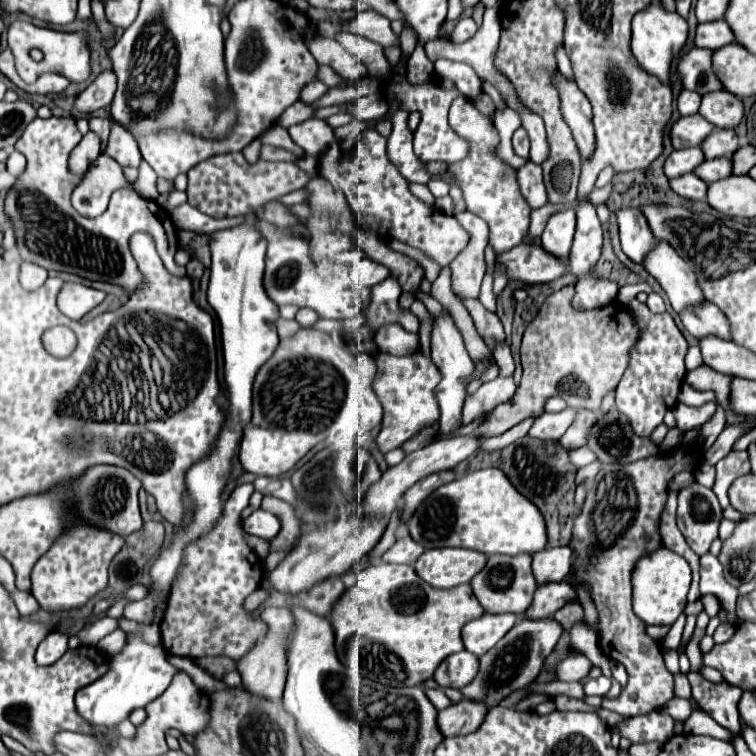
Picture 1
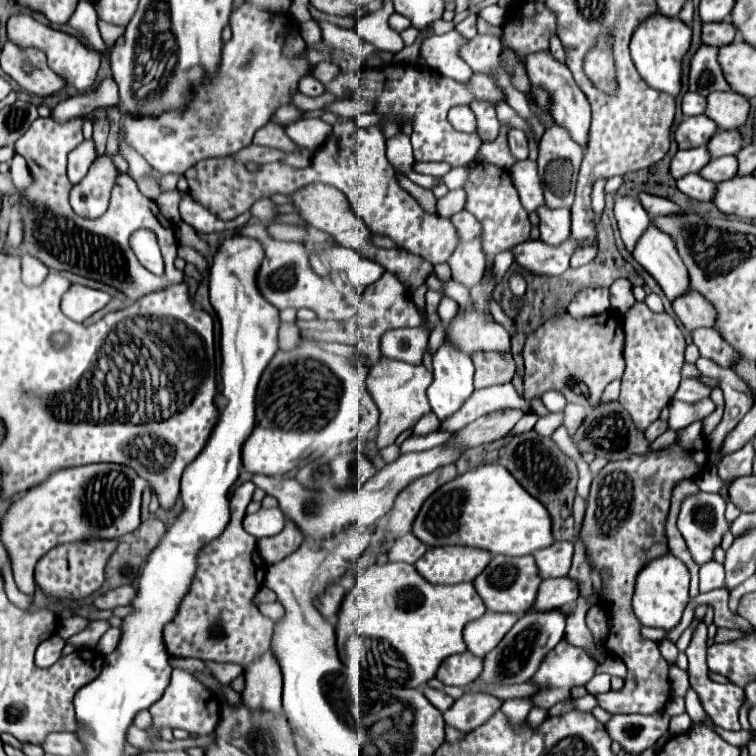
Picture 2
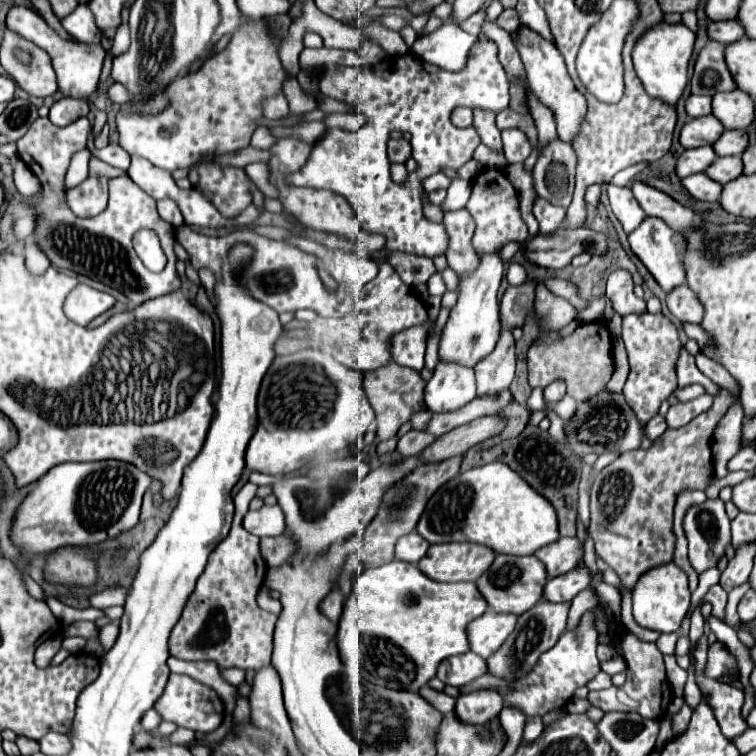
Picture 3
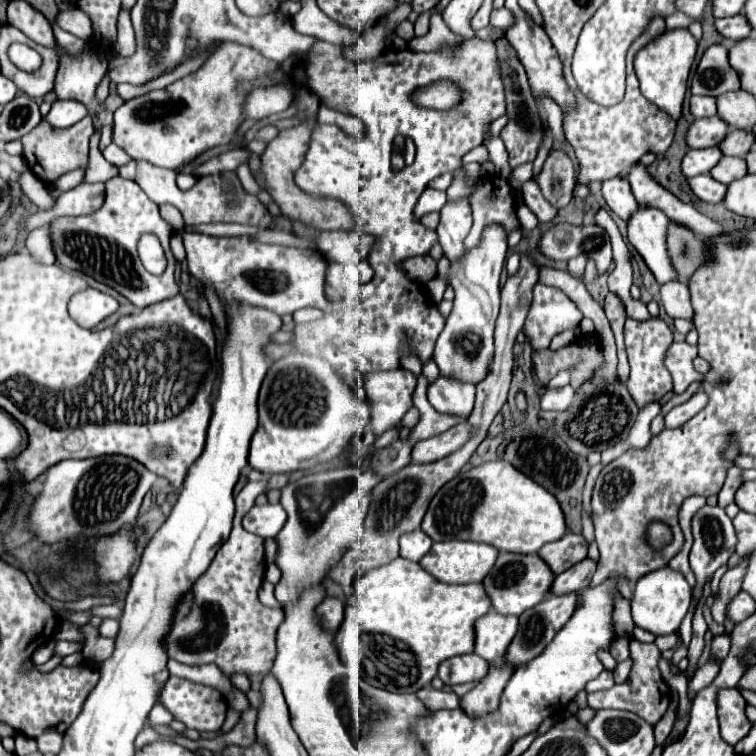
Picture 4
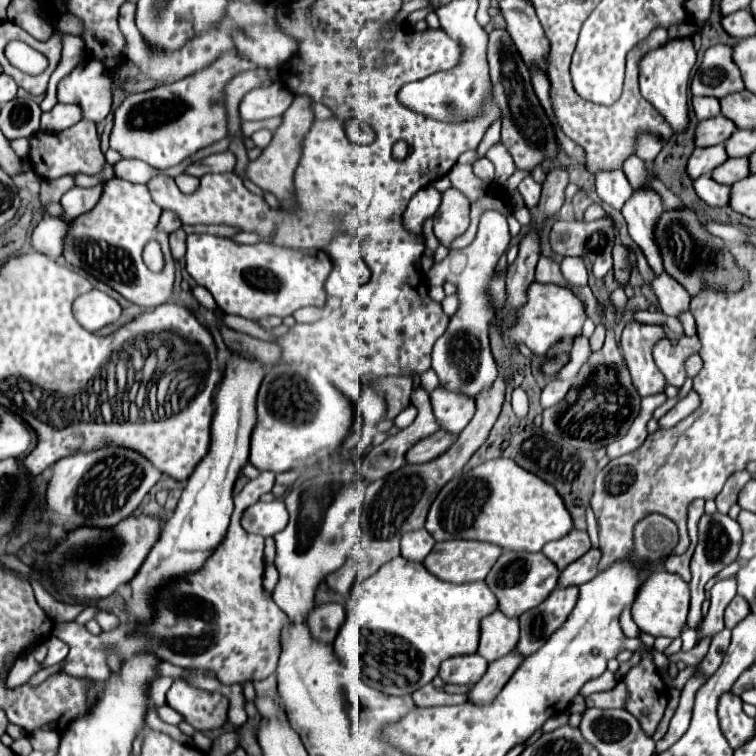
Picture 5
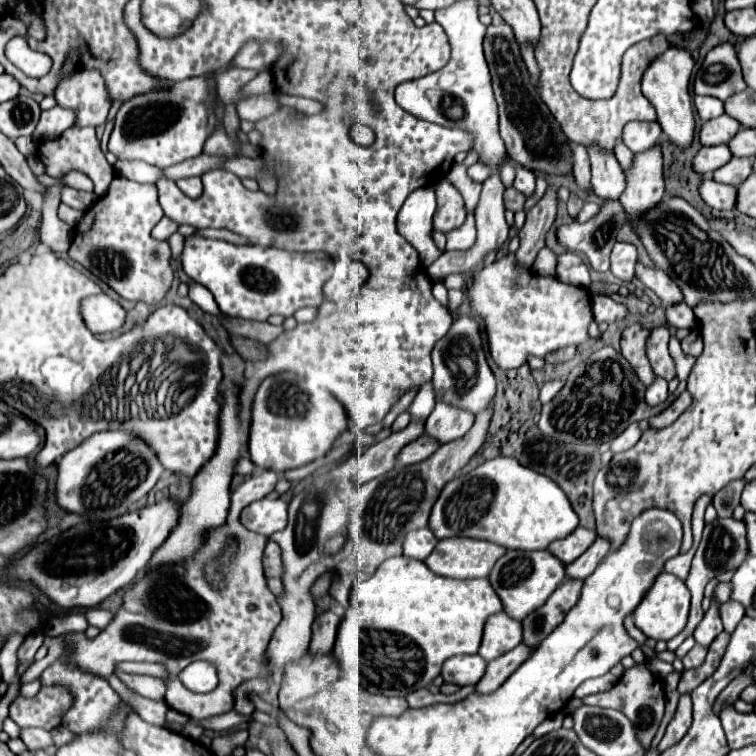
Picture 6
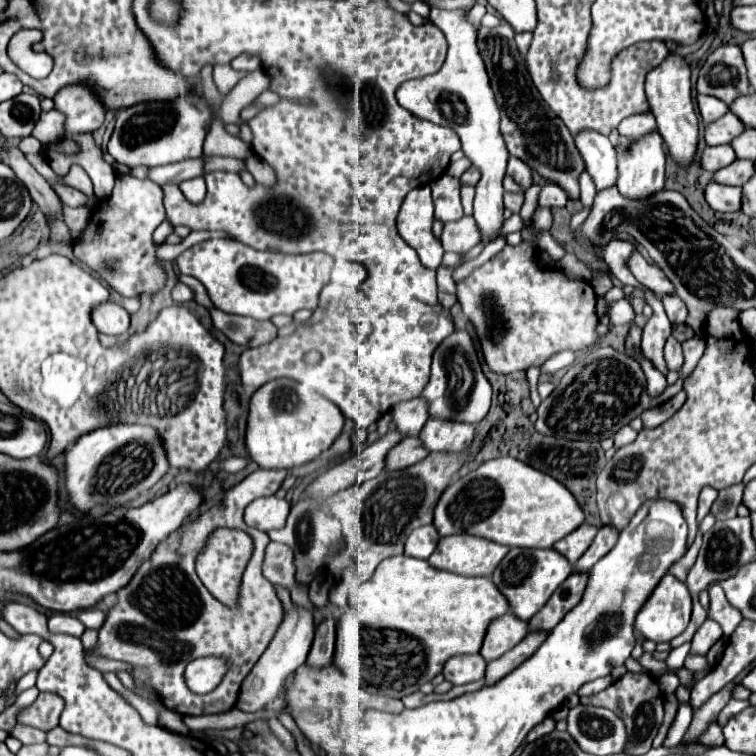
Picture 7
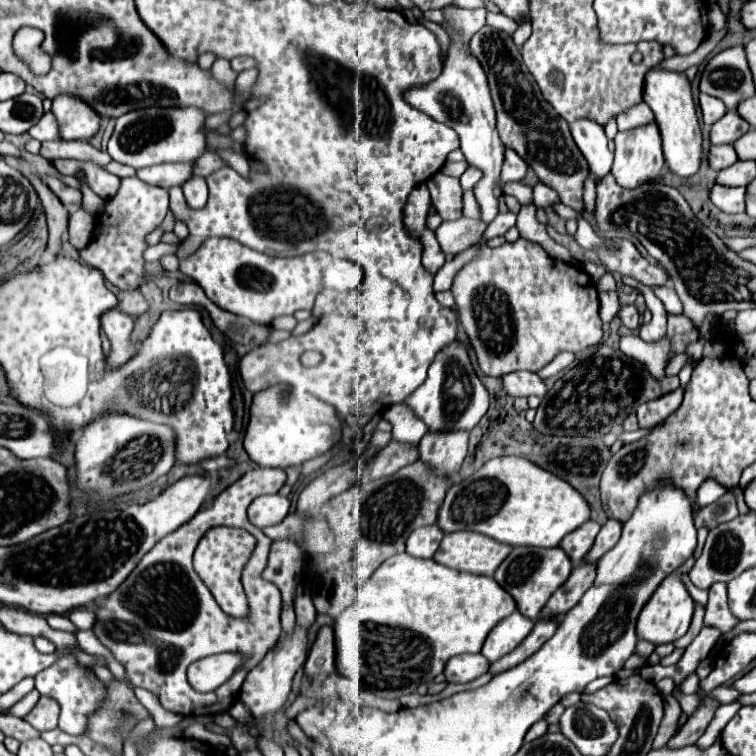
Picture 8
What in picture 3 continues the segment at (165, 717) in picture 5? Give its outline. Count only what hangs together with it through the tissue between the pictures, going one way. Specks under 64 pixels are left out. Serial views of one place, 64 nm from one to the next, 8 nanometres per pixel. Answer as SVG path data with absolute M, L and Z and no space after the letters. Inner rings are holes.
M148 710L148 712L142 716L140 726L142 726L144 730L148 730L148 732L154 732L154 730L158 728L158 724L160 724L160 722L162 722L162 720L160 720L158 712L156 712L156 710Z

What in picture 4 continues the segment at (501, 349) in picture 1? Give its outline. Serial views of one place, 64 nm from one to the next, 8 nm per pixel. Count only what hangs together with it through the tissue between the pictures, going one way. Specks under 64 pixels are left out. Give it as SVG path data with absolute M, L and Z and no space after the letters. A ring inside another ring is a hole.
M492 226L486 228L482 244L466 252L466 260L460 260L460 264L450 264L450 286L454 288L456 298L434 348L434 360L440 372L456 372L460 380L472 380L474 384L484 378L488 360L492 360L494 352L494 322L500 308L500 274L506 252L508 246L504 230Z

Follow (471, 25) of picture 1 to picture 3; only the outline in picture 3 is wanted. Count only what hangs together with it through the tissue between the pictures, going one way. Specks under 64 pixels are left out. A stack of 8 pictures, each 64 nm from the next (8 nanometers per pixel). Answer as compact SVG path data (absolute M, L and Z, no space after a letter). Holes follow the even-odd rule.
M484 10L478 12L478 14L472 14L470 18L466 18L464 22L460 22L460 28L472 36L478 36L480 34L480 26L484 22Z

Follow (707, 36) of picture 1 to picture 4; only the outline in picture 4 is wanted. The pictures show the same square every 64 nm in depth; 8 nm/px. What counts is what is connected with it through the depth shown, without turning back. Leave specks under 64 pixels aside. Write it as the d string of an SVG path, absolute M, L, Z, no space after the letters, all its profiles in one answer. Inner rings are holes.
M742 14L732 16L732 18L720 18L720 20L714 22L714 28L718 30L718 34L722 38L728 38L732 42L738 42L742 38L748 38L750 32L752 32L750 24L746 22L746 18Z

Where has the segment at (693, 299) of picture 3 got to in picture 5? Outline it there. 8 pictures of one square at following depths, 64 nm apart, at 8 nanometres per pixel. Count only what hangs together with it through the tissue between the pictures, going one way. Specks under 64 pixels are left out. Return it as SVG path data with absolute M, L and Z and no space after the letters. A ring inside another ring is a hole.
M668 274L656 276L652 280L652 288L654 288L654 292L660 300L660 308L666 316L680 316L690 310L688 308L690 294L686 292L686 288L682 284L672 280Z

